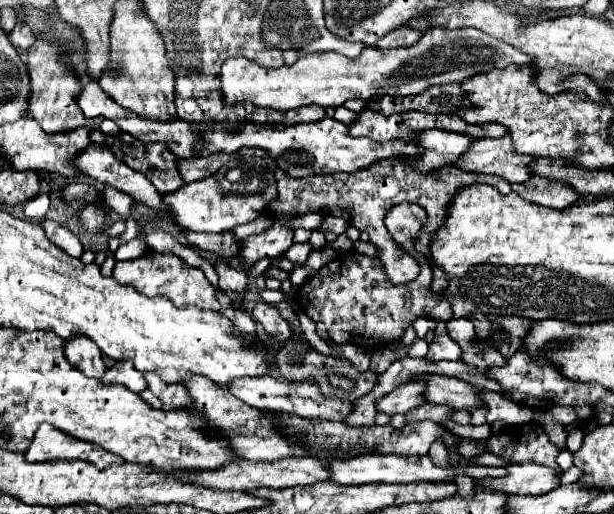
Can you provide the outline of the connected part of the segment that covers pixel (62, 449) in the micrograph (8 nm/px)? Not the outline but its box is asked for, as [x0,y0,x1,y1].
[26,423,124,469]

